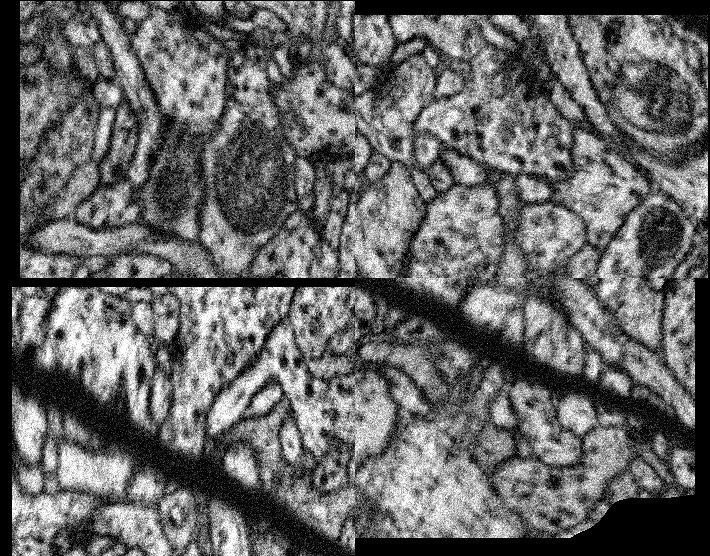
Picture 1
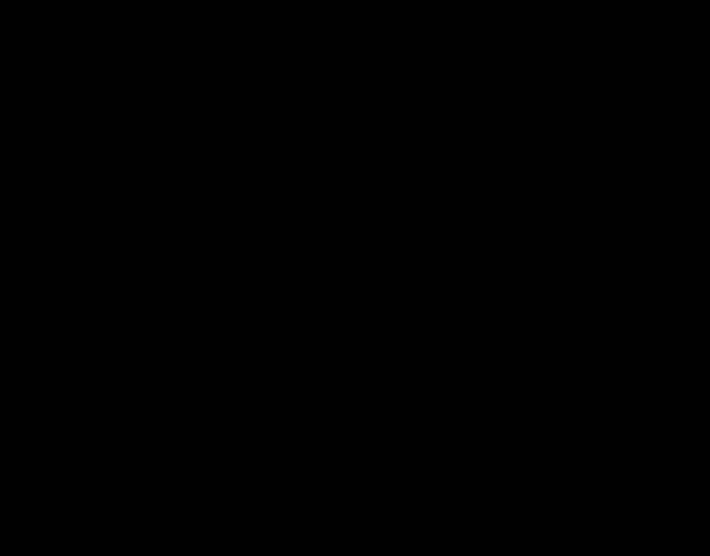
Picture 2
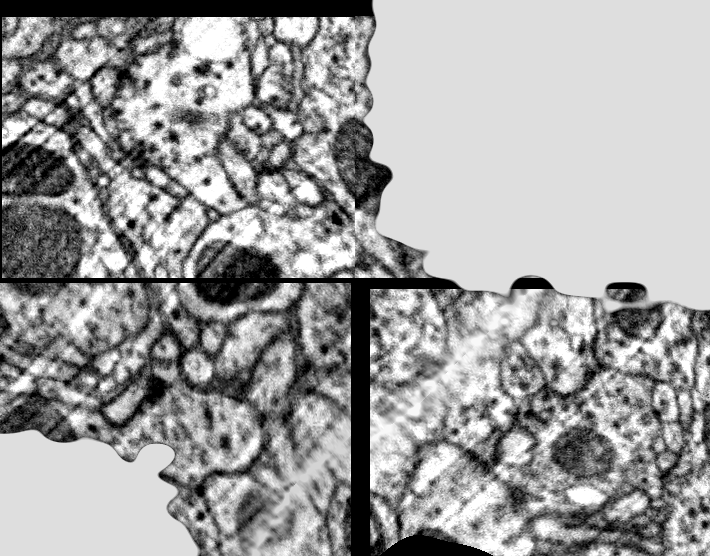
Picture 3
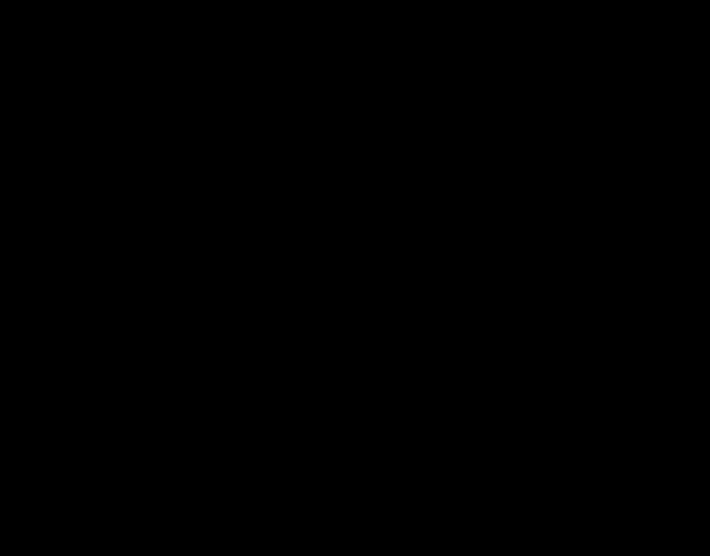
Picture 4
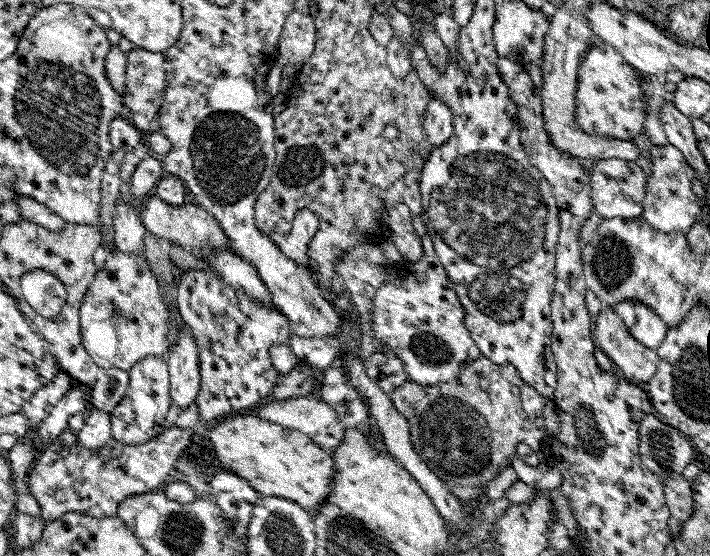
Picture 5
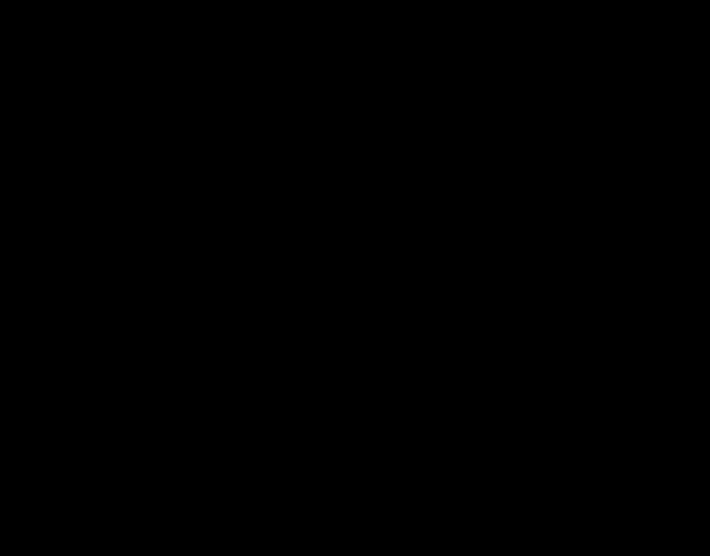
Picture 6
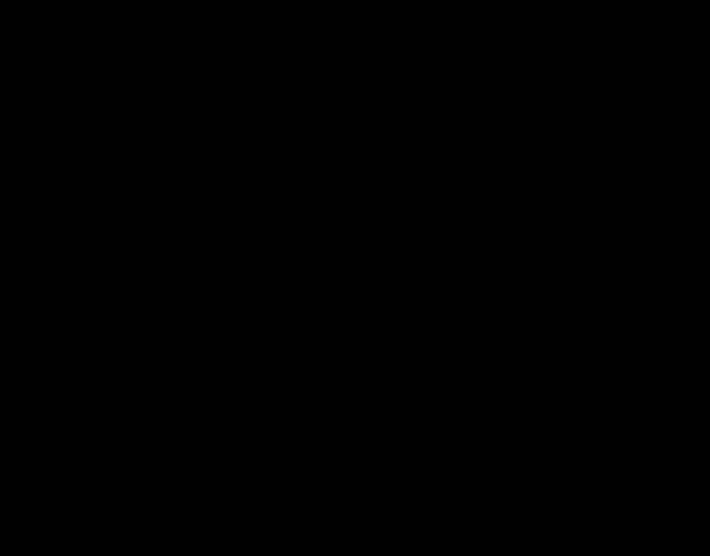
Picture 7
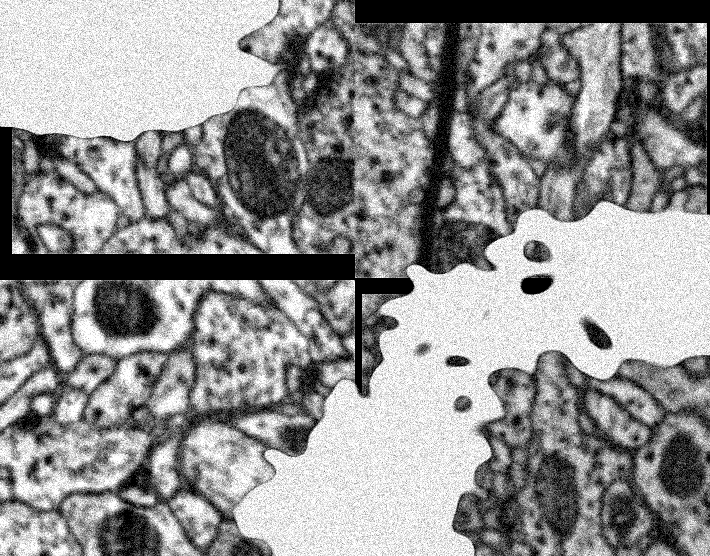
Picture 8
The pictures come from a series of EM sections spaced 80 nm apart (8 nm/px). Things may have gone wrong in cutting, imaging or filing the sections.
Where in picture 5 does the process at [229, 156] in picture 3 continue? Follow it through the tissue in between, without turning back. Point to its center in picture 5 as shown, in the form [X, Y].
[129, 234]

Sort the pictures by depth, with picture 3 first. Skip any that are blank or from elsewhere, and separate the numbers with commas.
3, 8, 5, 1

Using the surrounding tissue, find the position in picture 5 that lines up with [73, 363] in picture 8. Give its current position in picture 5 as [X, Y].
[96, 381]

